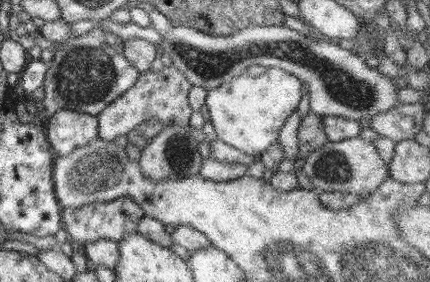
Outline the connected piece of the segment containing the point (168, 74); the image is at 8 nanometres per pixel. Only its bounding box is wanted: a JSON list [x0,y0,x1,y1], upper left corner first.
[97,64,193,141]

